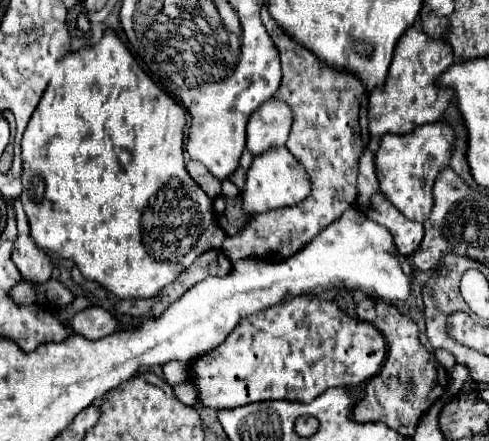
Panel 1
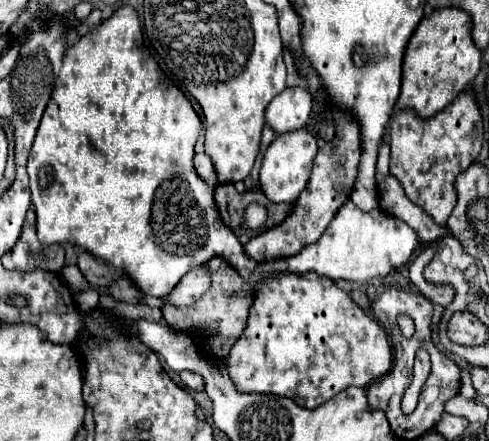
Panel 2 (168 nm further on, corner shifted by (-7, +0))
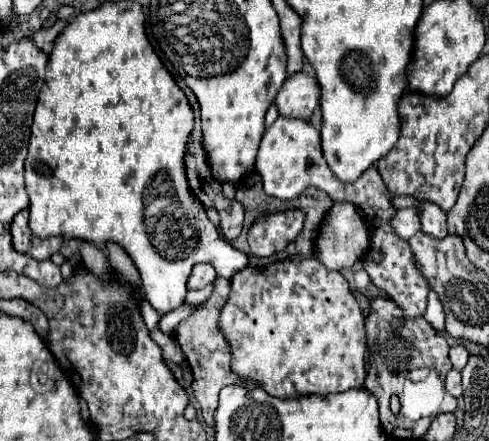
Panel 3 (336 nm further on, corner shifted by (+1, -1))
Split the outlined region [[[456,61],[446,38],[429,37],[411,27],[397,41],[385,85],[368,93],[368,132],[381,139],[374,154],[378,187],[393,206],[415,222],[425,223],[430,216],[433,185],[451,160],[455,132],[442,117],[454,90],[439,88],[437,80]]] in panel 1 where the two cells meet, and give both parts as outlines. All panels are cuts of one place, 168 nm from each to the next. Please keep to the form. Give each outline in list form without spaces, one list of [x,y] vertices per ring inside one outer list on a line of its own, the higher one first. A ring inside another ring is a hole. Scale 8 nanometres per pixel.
[[[411,27],[399,38],[395,46],[383,88],[368,93],[368,132],[372,137],[385,134],[407,134],[418,126],[432,124],[442,119],[454,90],[439,88],[437,80],[456,63],[452,46],[446,38],[429,37],[423,30]]]
[[[443,119],[418,126],[407,134],[388,133],[374,154],[378,187],[387,200],[415,222],[425,223],[434,205],[433,185],[441,170],[449,167],[455,132]]]

